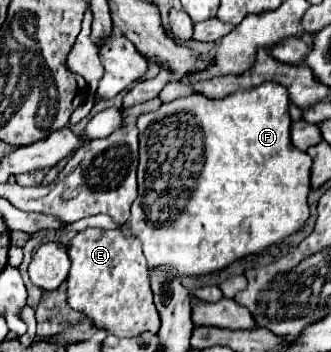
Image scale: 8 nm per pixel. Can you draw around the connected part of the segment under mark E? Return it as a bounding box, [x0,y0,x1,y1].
[67,228,159,336]

